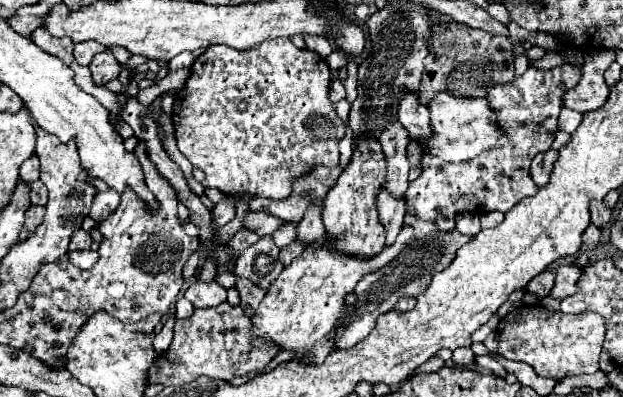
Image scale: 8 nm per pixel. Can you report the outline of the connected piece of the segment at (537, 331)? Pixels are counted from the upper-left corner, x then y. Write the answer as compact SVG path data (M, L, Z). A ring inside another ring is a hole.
M525 305L507 313L499 321L497 355L509 361L523 361L531 365L539 377L561 381L565 377L599 371L603 331L605 319L597 313L585 311L567 315L563 311L549 311L541 305Z

